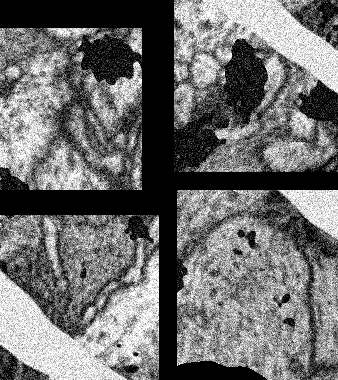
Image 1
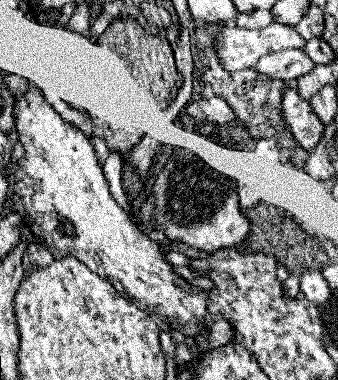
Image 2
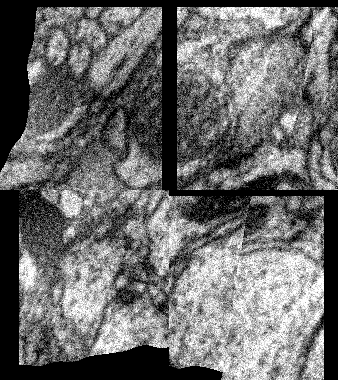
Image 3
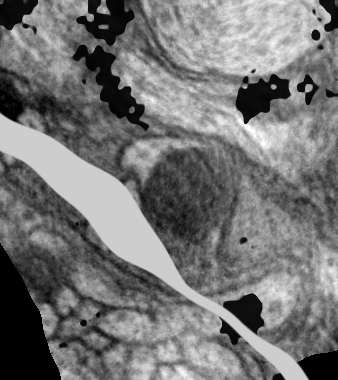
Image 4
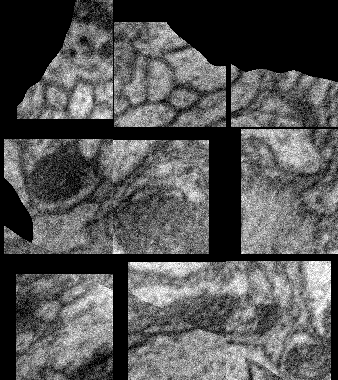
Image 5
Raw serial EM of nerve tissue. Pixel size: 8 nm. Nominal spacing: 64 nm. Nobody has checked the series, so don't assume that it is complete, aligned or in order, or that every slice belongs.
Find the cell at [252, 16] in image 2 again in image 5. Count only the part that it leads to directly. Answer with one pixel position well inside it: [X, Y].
[183, 99]

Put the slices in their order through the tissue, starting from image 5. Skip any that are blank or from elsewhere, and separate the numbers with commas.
5, 3, 4, 1, 2

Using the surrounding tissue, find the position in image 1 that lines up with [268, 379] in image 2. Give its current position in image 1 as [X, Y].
[33, 160]

